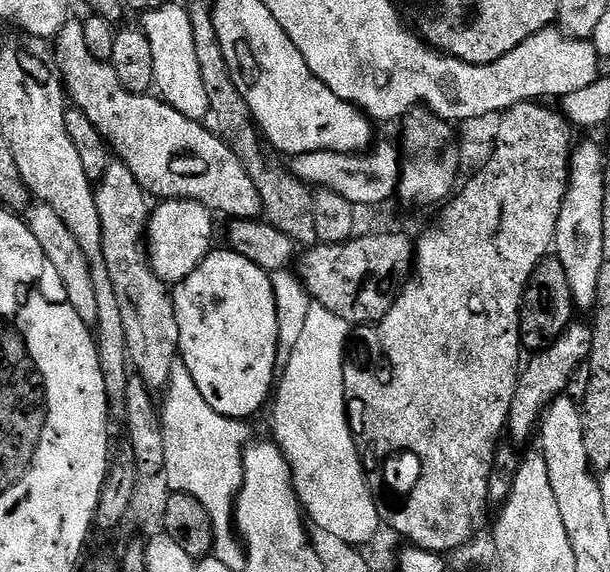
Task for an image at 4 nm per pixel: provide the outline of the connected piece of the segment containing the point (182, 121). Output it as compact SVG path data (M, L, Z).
M77 17L70 18L63 29L55 37L55 58L57 70L63 76L68 98L76 110L81 111L99 129L99 133L108 142L116 156L131 169L131 173L139 181L139 185L150 196L167 199L194 199L211 211L220 215L230 215L230 220L255 219L262 214L259 189L255 189L255 181L243 169L239 157L222 141L220 135L214 133L204 122L189 119L181 111L177 111L170 103L162 101L156 94L131 93L119 81L112 62L96 60L88 52L84 36L84 22Z

